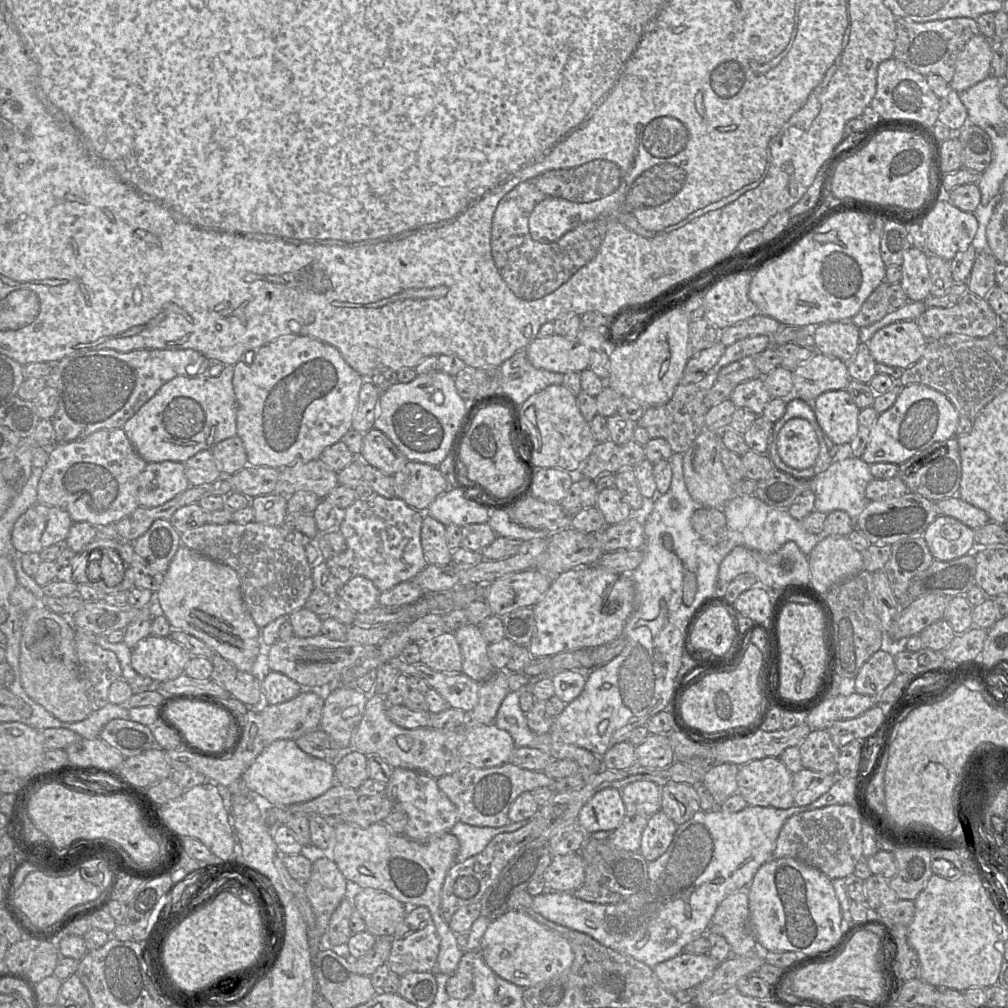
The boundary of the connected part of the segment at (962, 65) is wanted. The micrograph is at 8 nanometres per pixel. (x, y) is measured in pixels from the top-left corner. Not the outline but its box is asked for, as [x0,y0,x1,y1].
[950,33,992,92]

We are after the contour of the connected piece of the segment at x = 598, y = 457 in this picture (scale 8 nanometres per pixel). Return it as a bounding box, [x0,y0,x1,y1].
[580,439,644,480]

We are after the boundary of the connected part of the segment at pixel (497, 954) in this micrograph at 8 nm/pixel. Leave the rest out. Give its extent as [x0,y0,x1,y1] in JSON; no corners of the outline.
[480,910,574,988]

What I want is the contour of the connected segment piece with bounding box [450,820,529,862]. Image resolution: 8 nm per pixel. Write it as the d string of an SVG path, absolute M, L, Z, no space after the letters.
M458 821L450 831L459 841L459 852L456 862L463 862L479 854L496 835L516 831L525 826L528 821L510 822L498 828L472 826Z

